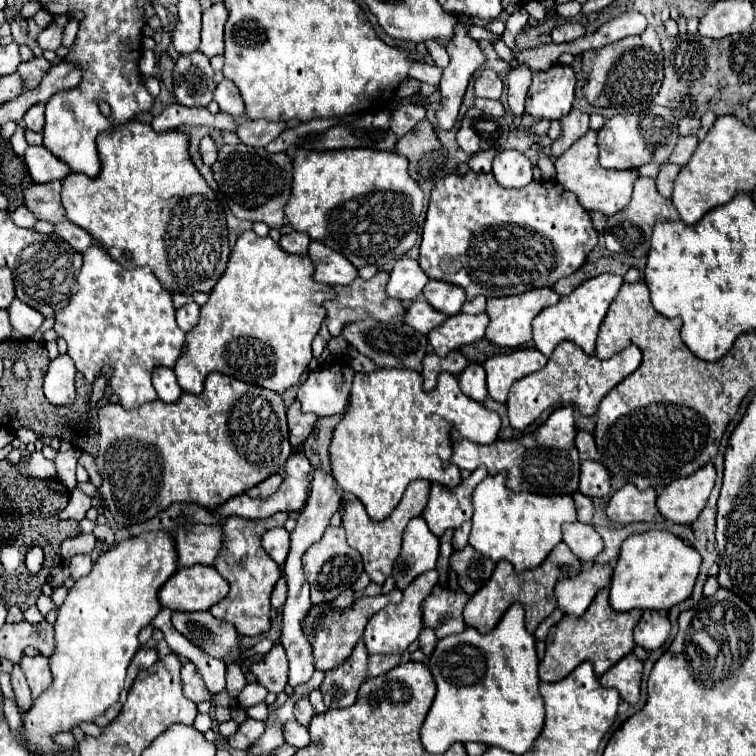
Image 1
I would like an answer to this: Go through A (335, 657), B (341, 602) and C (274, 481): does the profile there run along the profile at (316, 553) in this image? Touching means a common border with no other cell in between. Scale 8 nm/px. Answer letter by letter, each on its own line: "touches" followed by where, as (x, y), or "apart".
A: touches (319, 604)
B: touches (339, 594)
C: apart

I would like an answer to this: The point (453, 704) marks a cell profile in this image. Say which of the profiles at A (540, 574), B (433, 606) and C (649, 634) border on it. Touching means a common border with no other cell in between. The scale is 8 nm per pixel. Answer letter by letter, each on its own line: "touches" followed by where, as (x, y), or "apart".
A: touches (502, 616)
B: touches (453, 633)
C: apart

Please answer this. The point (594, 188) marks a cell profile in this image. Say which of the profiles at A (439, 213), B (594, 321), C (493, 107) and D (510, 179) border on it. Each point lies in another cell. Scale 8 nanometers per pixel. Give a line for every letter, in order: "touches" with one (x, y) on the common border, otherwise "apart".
A: touches (575, 196)
B: apart
C: apart
D: apart

